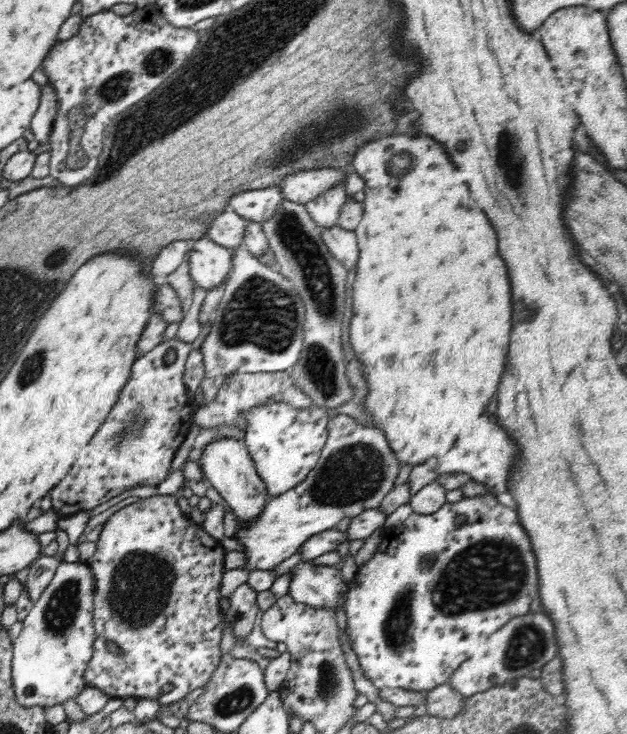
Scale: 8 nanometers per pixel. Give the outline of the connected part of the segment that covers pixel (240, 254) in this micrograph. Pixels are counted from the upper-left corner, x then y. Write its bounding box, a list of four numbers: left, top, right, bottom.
[196,244,305,378]

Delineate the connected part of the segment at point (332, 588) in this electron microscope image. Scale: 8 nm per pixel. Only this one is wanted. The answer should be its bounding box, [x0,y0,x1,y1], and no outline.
[288,561,348,610]

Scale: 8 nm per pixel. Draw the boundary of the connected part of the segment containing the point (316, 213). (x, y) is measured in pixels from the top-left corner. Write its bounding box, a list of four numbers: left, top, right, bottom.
[303,181,346,227]

